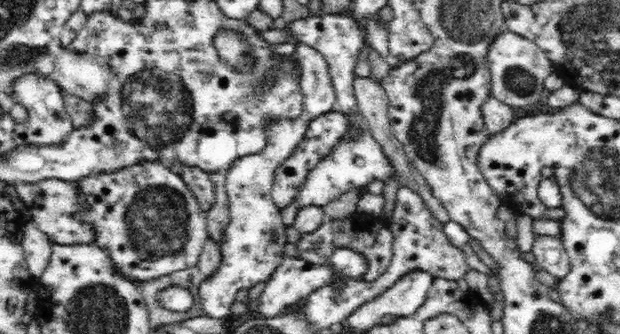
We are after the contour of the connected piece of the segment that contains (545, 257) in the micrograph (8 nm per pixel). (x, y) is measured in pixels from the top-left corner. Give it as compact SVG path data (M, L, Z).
M537 234L532 250L536 269L543 269L557 280L570 274L570 258L561 239Z

